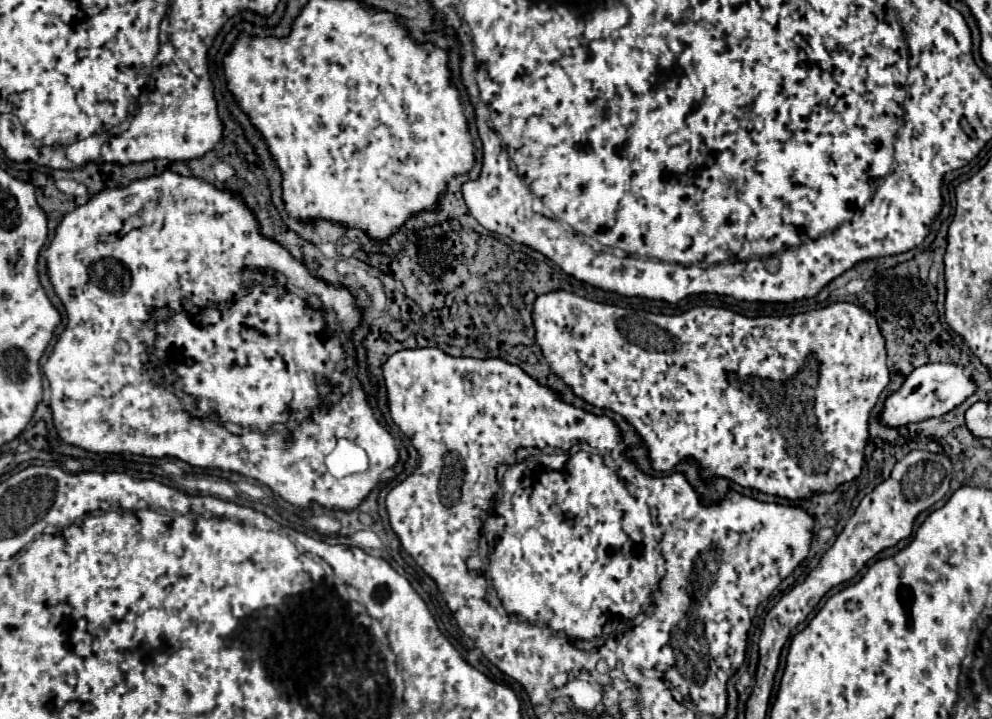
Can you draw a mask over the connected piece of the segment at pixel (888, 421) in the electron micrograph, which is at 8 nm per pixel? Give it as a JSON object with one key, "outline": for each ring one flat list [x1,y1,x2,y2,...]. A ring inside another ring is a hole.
{"outline":[[926,363,918,369,914,369,906,377,902,387,886,399,886,403,884,403,886,409,884,409,884,415,880,417,880,421,888,427,900,427,900,425,924,421,930,417,940,417,940,415,952,411,954,407,958,407,960,403,964,403,974,393,976,393,976,381,972,379,970,371,964,369,962,365,958,365,958,363]]}

